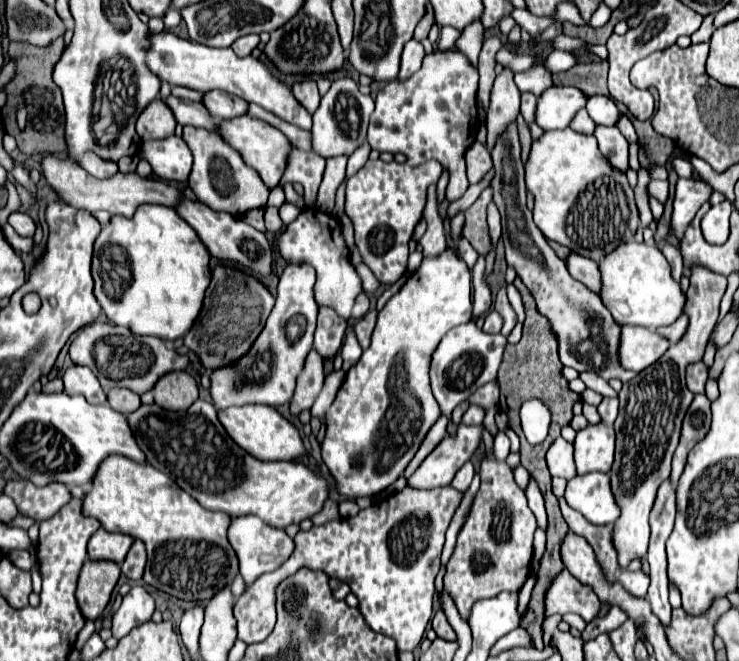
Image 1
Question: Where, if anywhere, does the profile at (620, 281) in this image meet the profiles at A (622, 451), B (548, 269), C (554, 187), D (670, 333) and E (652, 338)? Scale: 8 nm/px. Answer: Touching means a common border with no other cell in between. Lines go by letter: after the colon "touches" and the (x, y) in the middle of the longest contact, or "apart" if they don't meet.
A: touches (684, 303)
B: touches (608, 310)
C: touches (614, 249)
D: touches (669, 324)
E: touches (639, 326)

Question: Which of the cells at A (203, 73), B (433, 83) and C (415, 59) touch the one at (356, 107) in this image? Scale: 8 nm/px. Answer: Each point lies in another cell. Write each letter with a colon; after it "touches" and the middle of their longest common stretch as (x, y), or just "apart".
A: touches (311, 122)
B: touches (369, 121)
C: apart

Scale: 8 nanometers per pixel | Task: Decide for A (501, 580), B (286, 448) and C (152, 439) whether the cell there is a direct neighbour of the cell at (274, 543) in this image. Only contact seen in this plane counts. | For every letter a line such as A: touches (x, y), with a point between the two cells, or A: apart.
A: apart
B: apart
C: touches (261, 519)

